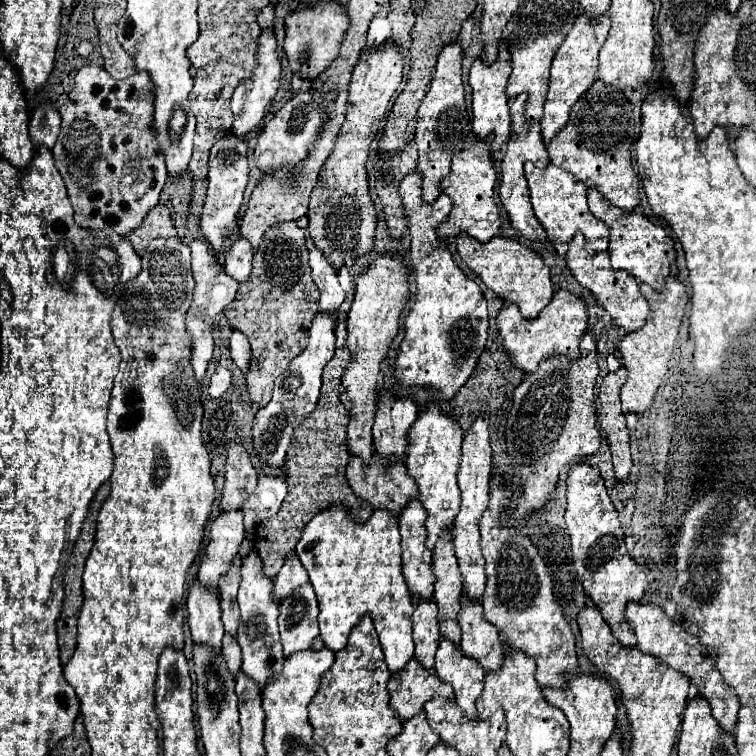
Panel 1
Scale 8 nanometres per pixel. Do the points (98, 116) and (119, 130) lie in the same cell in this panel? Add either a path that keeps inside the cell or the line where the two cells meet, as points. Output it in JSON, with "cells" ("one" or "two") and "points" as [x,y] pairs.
{"cells":"one","points":[[109,119]]}

